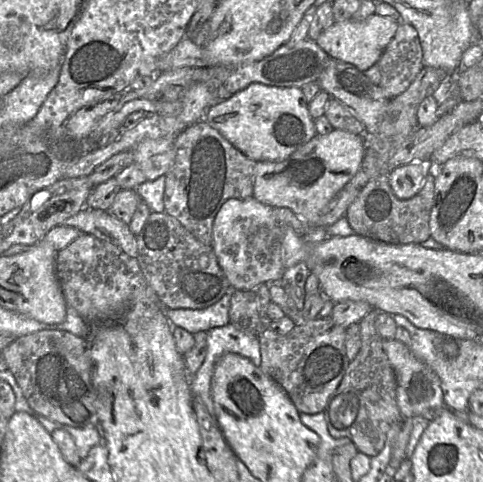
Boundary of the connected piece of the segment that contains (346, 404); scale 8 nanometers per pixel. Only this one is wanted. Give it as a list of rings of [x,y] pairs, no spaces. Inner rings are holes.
[[[372,309],[358,324],[361,332],[361,348],[350,361],[346,372],[330,397],[324,412],[330,435],[335,439],[349,438],[370,458],[378,455],[386,441],[387,433],[395,423],[404,419],[397,406],[396,377],[383,349],[383,338],[376,328],[378,309]]]

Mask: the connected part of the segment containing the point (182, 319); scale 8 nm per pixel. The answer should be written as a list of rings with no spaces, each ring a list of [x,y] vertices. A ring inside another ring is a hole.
[[[228,292],[218,302],[203,309],[165,309],[165,315],[170,324],[192,334],[206,332],[229,323],[231,295]]]

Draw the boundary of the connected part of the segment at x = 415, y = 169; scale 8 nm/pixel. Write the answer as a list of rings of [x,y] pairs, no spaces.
[[[426,163],[404,164],[389,173],[390,185],[397,198],[410,199],[420,191],[427,174]]]

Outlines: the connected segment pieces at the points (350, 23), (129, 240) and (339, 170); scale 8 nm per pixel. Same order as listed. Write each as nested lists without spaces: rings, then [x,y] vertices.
[[[374,13],[363,21],[349,20],[334,22],[316,40],[318,46],[332,59],[341,60],[361,72],[377,64],[383,51],[394,37],[398,22]]]
[[[85,206],[77,214],[68,218],[64,225],[80,230],[82,234],[91,234],[109,241],[130,257],[136,258],[138,255],[136,235],[129,230],[127,224],[109,211]]]
[[[333,129],[325,135],[317,134],[283,161],[256,162],[253,198],[270,207],[288,208],[302,221],[313,223],[322,210],[358,172],[366,153],[366,145],[362,136]]]

